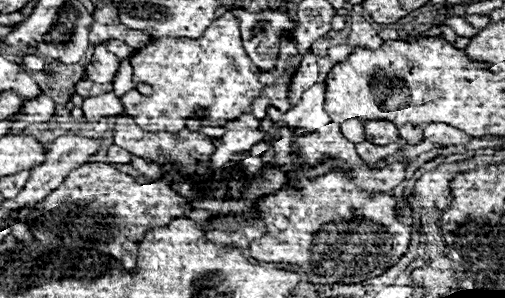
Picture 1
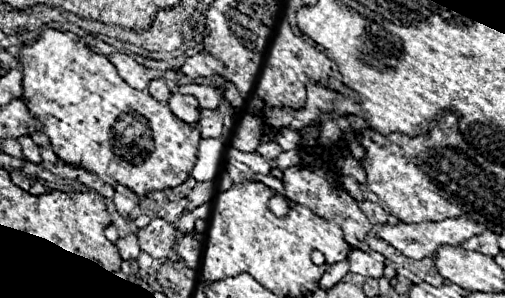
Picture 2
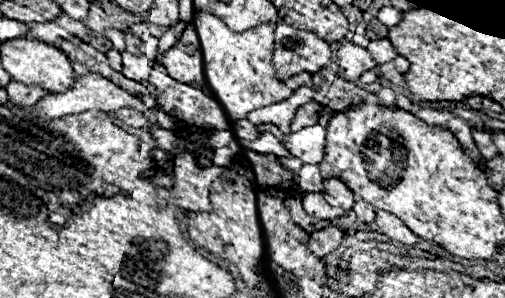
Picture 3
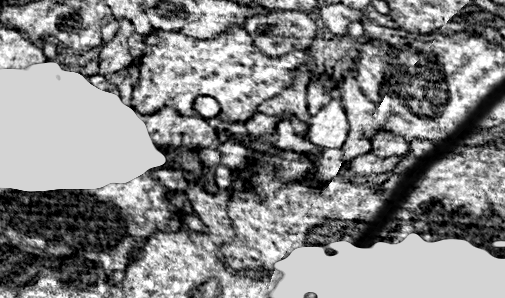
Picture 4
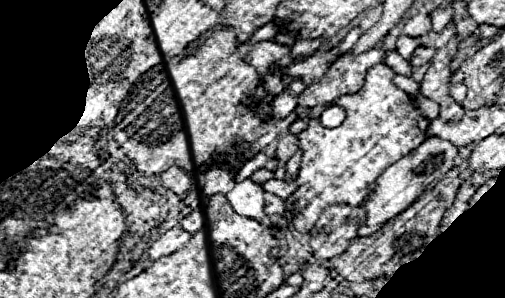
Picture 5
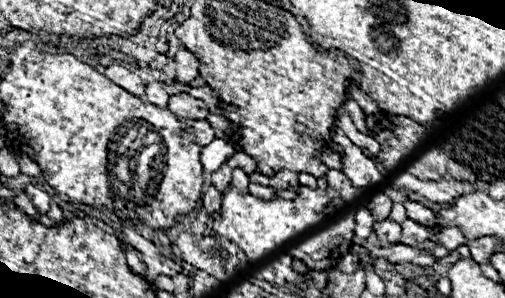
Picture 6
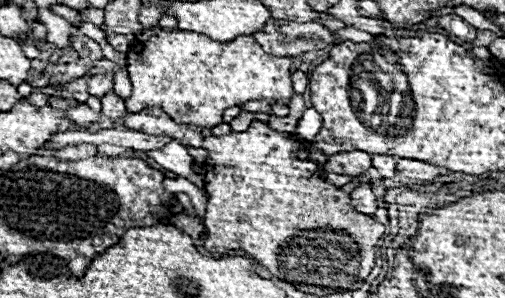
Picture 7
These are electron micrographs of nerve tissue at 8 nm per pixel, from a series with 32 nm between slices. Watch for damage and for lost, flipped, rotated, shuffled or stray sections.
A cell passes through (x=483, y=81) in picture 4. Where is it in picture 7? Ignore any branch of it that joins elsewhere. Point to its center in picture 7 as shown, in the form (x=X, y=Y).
(x=426, y=99)

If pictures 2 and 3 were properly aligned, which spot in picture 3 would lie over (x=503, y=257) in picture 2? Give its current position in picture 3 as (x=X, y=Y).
(x=1, y=81)

